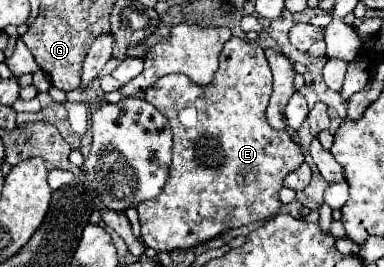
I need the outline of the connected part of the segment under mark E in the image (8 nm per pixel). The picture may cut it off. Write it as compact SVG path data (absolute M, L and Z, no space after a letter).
M231 37L225 43L219 69L209 85L195 85L185 75L165 75L147 87L143 99L167 117L173 131L173 157L167 183L155 199L137 205L147 247L153 247L155 251L193 249L229 229L265 221L279 211L281 201L277 191L283 187L285 175L303 163L303 151L291 141L287 131L277 131L267 123L265 109L271 91L271 69L263 49L257 43L239 37Z

